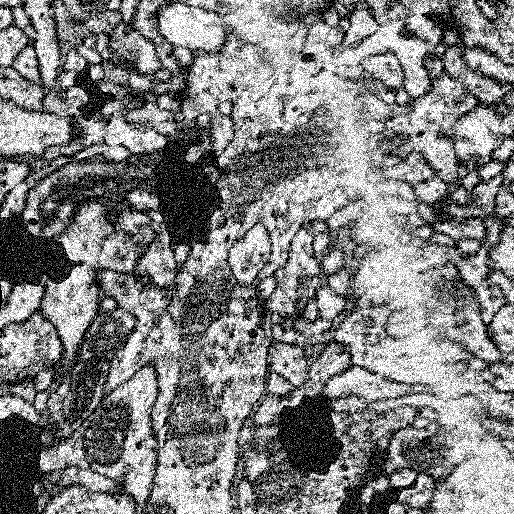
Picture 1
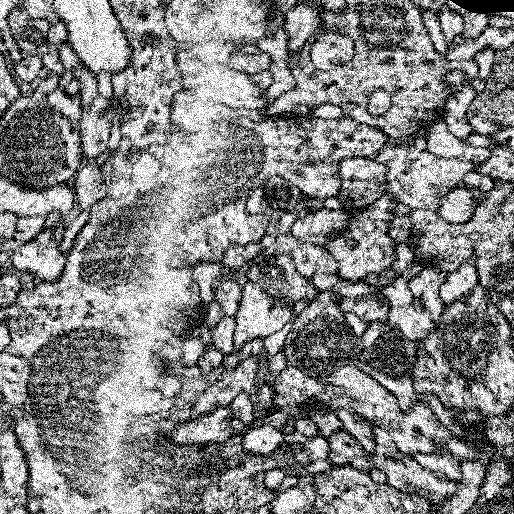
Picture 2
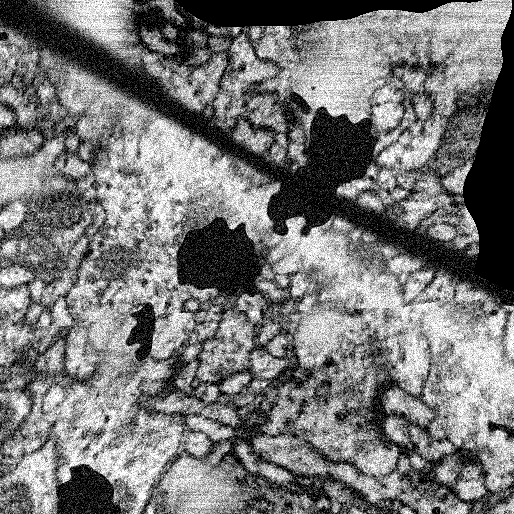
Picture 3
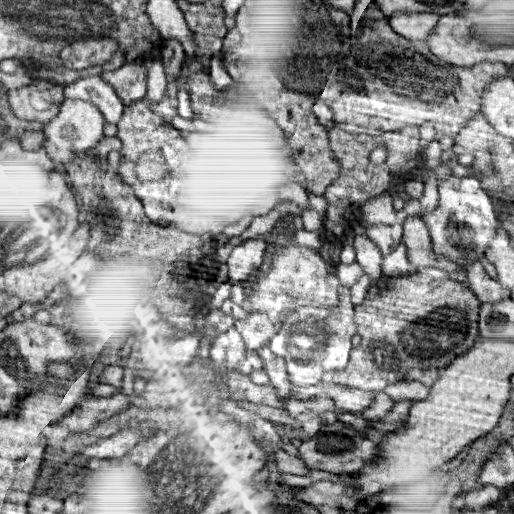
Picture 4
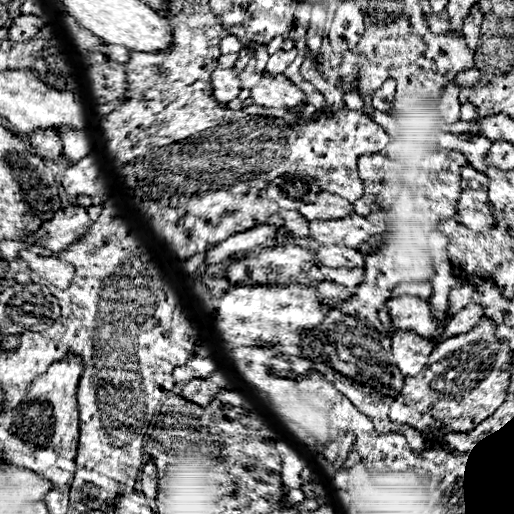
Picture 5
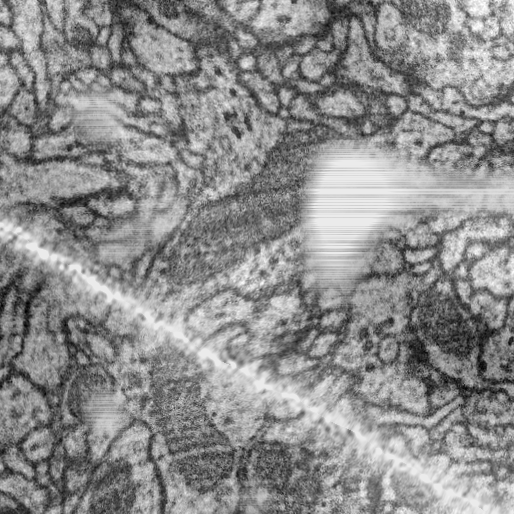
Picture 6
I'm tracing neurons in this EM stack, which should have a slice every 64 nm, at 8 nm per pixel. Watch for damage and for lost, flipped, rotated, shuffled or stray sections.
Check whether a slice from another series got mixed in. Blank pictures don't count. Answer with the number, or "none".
4

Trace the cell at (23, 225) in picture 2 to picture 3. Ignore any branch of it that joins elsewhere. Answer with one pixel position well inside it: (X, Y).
(12, 217)

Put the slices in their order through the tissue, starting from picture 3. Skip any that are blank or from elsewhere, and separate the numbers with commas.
3, 1, 6, 5, 2

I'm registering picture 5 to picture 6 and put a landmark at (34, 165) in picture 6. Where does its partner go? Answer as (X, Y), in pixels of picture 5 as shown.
(5, 74)

